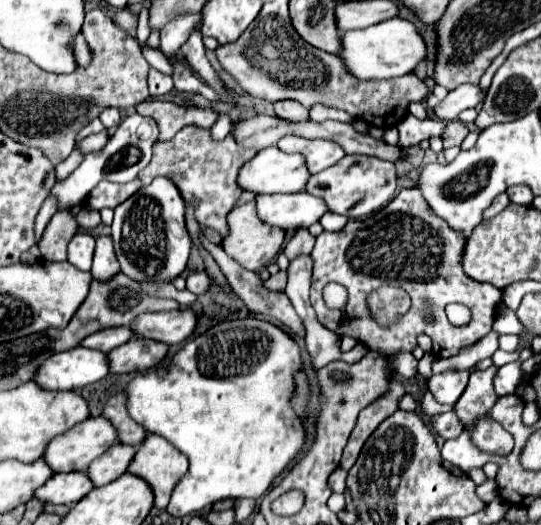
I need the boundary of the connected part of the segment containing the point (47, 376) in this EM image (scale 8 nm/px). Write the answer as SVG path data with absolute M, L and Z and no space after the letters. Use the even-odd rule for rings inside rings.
M75 347L55 353L39 367L33 381L47 391L79 391L109 373L107 355L97 349Z

